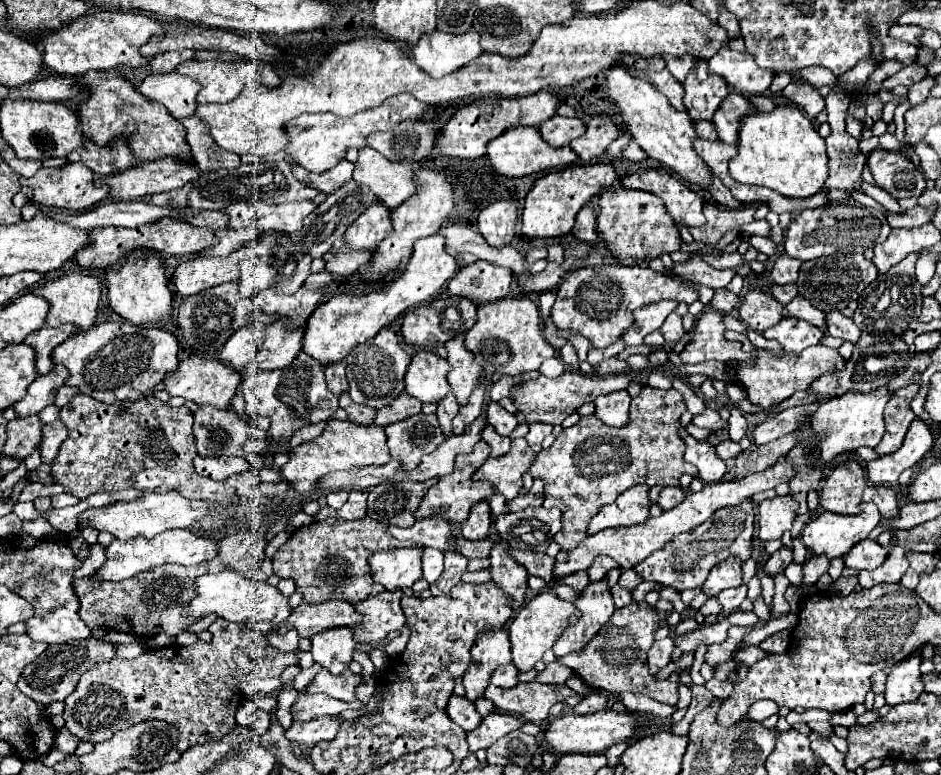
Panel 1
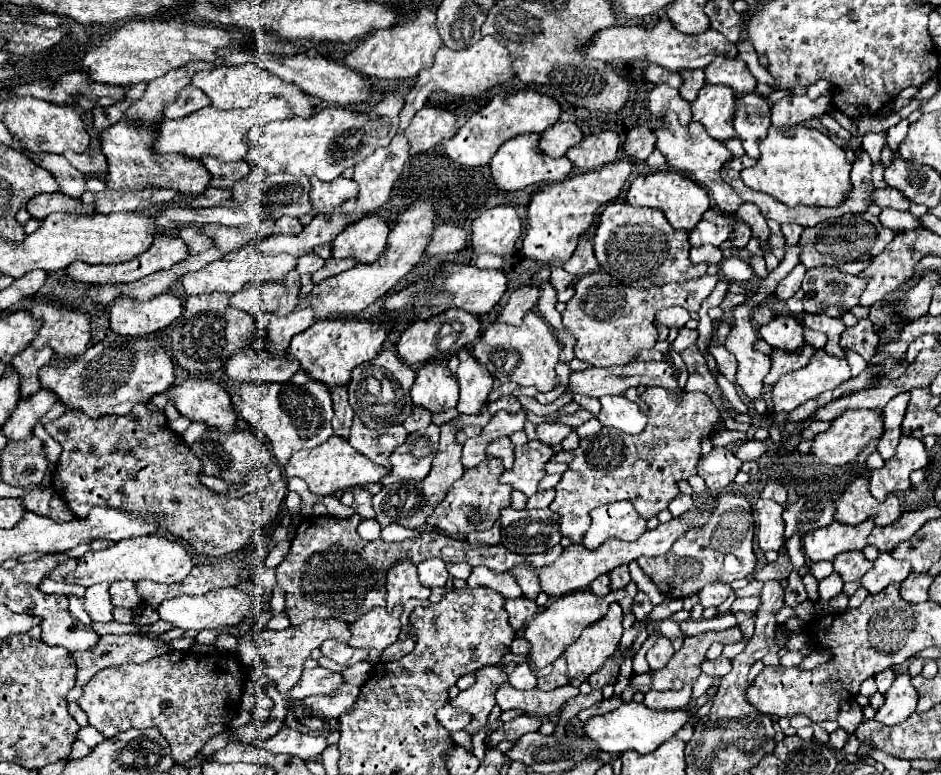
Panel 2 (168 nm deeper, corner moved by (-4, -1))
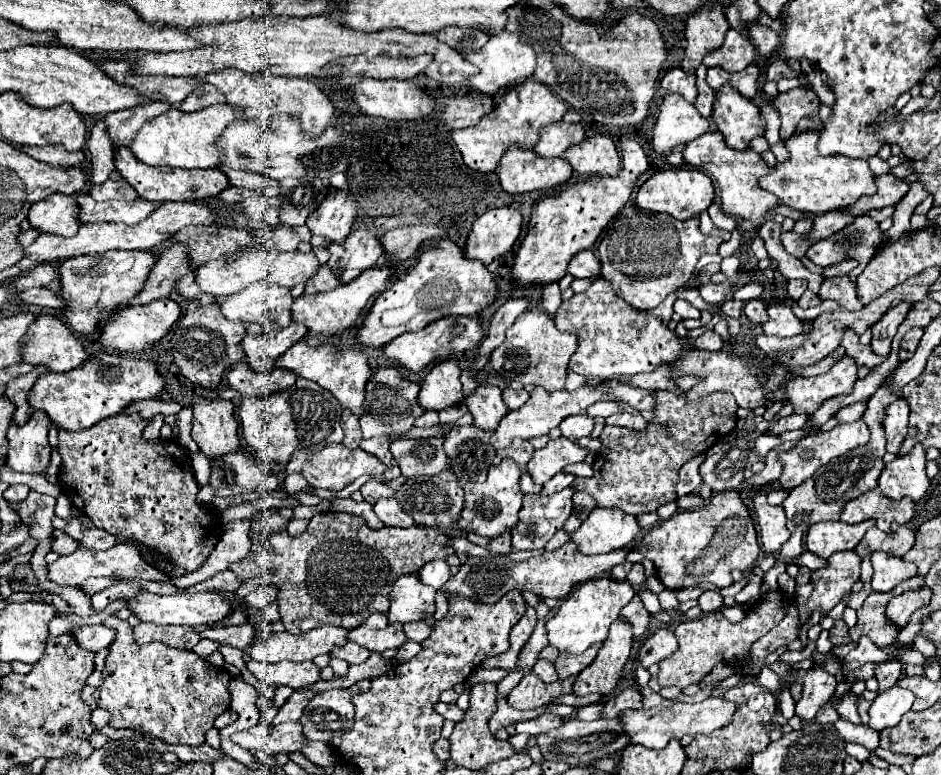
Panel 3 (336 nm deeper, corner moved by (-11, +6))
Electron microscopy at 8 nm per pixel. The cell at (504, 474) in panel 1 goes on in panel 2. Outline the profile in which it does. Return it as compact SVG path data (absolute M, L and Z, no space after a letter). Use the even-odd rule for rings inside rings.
M536 440L516 446L516 462L510 470L500 474L500 484L510 484L514 490L520 490L526 496L536 492L538 480L544 476L544 466L552 456L552 448L538 444Z

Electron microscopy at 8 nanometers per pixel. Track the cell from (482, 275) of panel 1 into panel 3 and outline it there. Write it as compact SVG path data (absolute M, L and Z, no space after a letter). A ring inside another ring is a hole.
M439 239L419 253L417 263L375 299L355 341L363 347L383 347L401 333L421 331L427 323L449 315L477 315L495 301L497 285L493 275L479 261L469 261L451 239Z

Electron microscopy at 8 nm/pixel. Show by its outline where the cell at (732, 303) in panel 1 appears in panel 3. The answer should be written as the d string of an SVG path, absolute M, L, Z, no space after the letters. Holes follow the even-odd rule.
M833 211L833 213L825 213L825 217L817 217L811 237L813 239L827 239L831 233L837 233L841 229L845 229L847 225L851 225L855 221L857 215L853 213L843 213L843 211Z

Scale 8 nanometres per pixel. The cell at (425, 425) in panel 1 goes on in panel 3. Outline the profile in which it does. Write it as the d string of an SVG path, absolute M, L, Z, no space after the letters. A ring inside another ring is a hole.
M443 437L429 439L399 439L393 441L391 453L407 479L439 475L447 469L447 457L441 449Z

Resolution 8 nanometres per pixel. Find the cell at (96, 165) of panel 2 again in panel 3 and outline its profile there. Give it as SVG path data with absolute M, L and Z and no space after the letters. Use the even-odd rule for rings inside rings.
M23 145L23 147L17 147L17 149L21 149L23 153L27 153L33 159L37 159L41 163L47 163L47 165L53 165L53 167L73 167L73 165L85 163L85 153L83 151L67 153L59 145L57 147L51 147L51 145L49 147L29 147L29 145Z

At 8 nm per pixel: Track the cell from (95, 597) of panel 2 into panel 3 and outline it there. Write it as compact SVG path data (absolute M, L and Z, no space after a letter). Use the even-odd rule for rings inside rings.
M111 615L105 625L117 629L117 639L109 647L103 685L97 689L95 699L99 707L111 711L113 719L109 725L115 729L135 729L165 743L203 745L203 735L213 727L215 717L229 709L229 673L215 669L193 651L173 649L163 643L137 645L133 628L115 615Z

